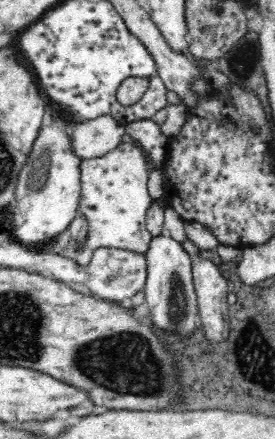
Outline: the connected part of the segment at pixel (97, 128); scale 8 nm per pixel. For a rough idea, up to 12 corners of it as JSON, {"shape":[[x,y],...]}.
{"shape":[[104,115],[77,123],[76,155],[88,160],[116,150],[126,124]]}

